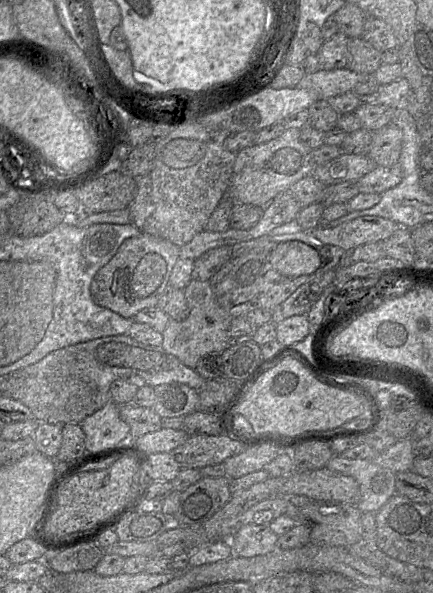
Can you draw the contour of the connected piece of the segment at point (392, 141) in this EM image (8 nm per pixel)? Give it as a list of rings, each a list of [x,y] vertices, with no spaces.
[[[390,123],[372,132],[372,141],[367,155],[377,166],[397,165],[402,151],[403,133],[399,126]]]

